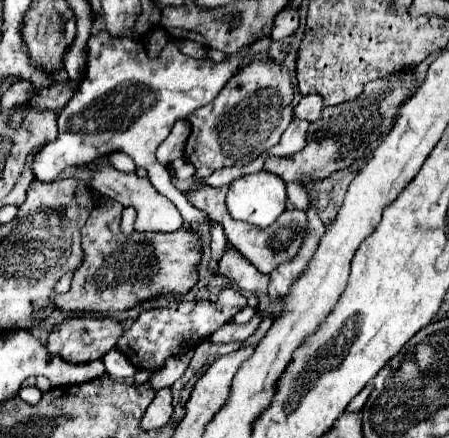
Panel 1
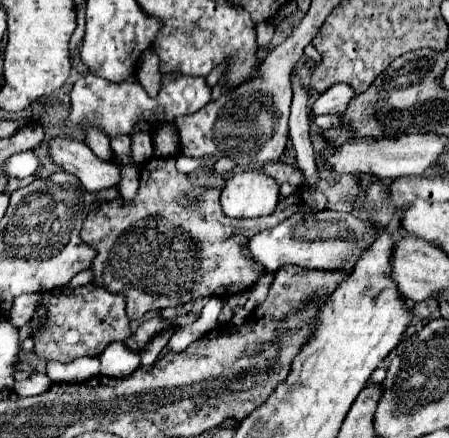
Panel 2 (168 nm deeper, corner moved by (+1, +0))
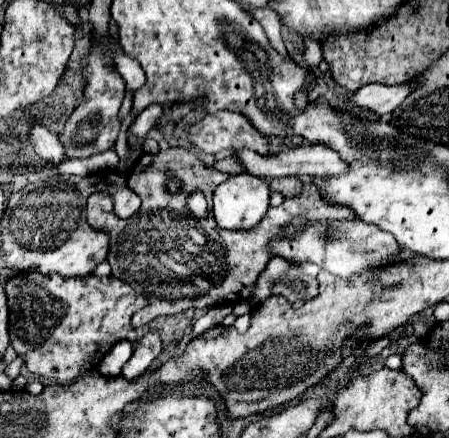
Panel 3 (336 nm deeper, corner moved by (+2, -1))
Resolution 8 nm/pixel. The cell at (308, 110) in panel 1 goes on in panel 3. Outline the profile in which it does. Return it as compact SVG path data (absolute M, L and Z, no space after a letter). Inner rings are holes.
M371 83L371 85L365 85L361 91L355 91L351 101L359 107L371 109L377 115L385 115L397 109L415 87L417 85L407 85L407 83L399 83L399 85Z

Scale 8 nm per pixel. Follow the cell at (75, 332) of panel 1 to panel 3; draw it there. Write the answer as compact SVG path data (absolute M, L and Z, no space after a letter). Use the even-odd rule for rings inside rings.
M33 269L13 275L5 283L5 297L9 305L9 339L13 349L25 361L29 373L51 379L59 385L73 383L83 373L93 371L115 343L123 339L135 343L137 333L131 327L131 317L147 305L147 297L143 293L115 277L61 277L57 273L43 275Z

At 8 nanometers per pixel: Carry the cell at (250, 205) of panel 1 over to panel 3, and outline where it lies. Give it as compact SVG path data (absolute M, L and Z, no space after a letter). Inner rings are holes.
M247 173L229 177L215 189L213 213L221 229L251 229L269 207L269 185Z

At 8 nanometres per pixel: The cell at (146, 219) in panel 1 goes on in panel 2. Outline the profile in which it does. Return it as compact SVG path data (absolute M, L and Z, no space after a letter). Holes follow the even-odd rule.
M58 136L50 140L50 154L56 164L74 174L88 192L120 186L120 164L100 160L84 142Z

